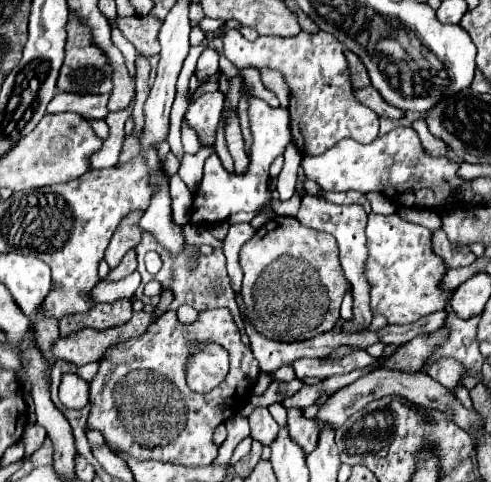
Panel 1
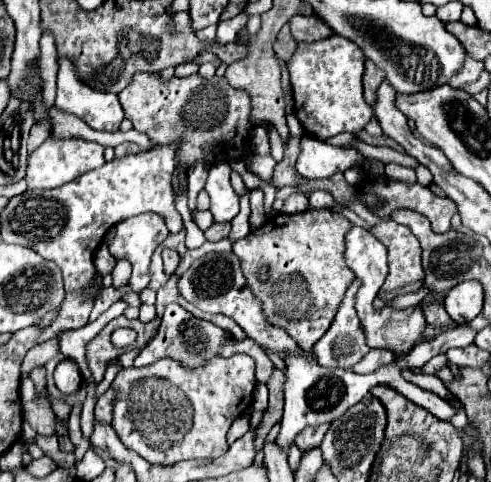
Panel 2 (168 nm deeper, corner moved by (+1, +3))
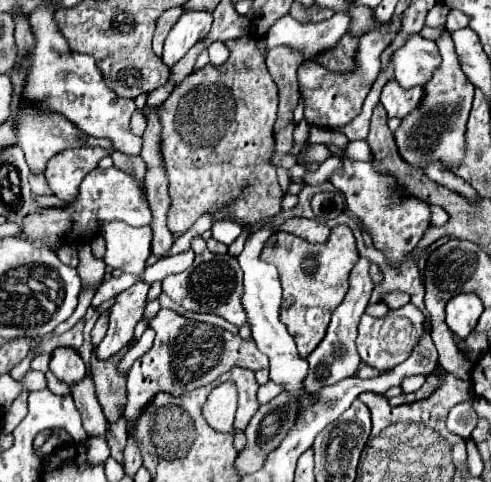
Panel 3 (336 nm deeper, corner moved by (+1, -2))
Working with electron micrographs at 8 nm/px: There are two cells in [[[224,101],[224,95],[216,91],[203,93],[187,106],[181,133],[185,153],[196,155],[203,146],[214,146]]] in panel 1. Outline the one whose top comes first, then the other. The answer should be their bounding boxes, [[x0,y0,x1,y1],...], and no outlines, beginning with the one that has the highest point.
[[184,91,224,146],[181,120,203,155]]

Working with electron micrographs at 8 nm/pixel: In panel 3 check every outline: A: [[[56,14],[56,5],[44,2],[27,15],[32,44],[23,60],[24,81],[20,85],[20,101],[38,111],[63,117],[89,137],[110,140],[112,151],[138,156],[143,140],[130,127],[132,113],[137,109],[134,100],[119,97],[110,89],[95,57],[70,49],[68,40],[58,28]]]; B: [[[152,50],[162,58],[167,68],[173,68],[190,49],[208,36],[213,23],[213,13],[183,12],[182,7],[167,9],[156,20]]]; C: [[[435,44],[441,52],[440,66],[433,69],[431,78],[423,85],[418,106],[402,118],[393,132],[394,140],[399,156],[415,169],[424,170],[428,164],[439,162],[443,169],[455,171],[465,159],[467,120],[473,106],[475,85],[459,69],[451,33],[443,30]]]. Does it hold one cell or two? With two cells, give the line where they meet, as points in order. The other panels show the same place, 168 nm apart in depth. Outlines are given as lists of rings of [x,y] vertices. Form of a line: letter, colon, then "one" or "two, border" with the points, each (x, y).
A: one
B: two, border (184, 12), (168, 31), (163, 43), (161, 57)
C: one

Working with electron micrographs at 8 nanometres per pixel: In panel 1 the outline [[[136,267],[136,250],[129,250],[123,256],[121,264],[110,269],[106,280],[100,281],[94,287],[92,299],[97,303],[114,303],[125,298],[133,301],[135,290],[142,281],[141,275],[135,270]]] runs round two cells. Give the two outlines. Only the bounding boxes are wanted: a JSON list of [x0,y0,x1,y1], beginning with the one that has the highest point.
[[106,250,137,281],[91,270,141,303]]

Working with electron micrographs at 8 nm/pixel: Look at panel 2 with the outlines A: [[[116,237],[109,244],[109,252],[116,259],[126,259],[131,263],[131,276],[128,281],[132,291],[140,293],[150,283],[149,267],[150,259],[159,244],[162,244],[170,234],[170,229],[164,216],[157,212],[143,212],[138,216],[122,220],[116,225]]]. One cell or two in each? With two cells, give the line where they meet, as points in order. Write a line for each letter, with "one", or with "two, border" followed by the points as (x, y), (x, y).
A: one

